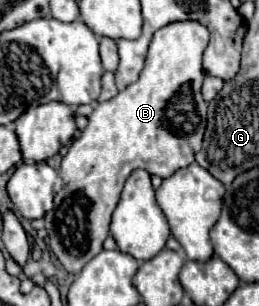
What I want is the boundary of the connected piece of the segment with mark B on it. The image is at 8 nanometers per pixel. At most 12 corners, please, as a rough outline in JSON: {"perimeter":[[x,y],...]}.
{"perimeter":[[201,21],[155,31],[139,79],[61,159],[49,247],[79,273],[137,167],[169,177],[207,125]]}

